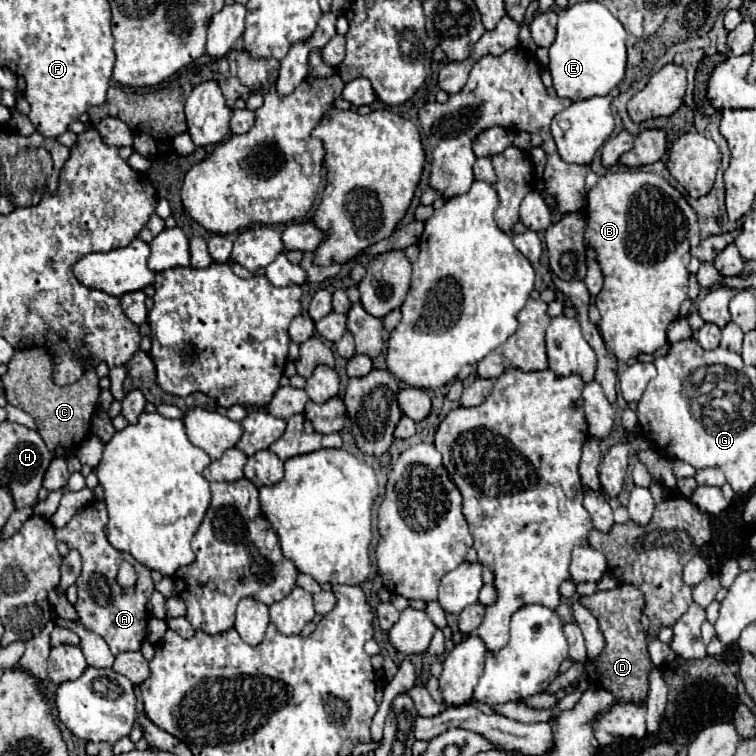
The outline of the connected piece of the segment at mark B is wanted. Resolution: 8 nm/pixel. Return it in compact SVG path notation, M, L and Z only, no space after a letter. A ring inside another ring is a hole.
M626 170L610 172L600 176L598 184L588 190L586 196L586 234L584 240L588 246L594 246L598 252L598 264L604 274L604 288L596 296L596 306L600 310L598 330L604 338L606 348L618 360L630 360L642 352L656 352L664 346L666 328L678 318L680 304L686 300L688 292L688 262L690 248L700 242L700 228L696 214L686 202L686 198L672 188L660 174L644 170Z

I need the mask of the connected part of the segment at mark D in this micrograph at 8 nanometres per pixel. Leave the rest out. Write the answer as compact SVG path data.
M618 584L616 588L606 592L598 590L590 596L582 596L580 604L596 616L606 638L606 648L596 660L596 682L612 690L618 702L644 702L648 696L648 674L652 662L646 650L648 640L640 622L640 616L644 612L642 592L632 584Z

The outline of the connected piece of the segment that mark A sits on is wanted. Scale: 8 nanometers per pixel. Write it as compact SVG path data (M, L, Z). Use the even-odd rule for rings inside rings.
M94 500L82 512L78 512L64 528L56 530L56 538L66 542L68 548L74 548L82 556L82 574L76 580L78 586L78 600L74 604L76 612L80 614L80 622L100 634L106 644L110 646L112 654L120 654L126 650L140 650L146 638L146 624L148 624L148 602L154 594L154 582L150 570L136 562L130 554L116 550L106 538L106 522L108 512L104 500ZM122 562L130 562L138 574L138 580L130 588L122 588L116 580L118 568Z

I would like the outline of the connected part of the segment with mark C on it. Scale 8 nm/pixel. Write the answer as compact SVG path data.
M44 348L16 350L8 364L8 372L2 376L6 398L12 406L28 412L38 422L38 432L50 450L54 450L58 444L74 448L84 442L90 432L90 420L96 412L100 396L98 376L94 368L88 368L78 382L70 386L56 386L50 378L52 364L48 358L50 354Z

